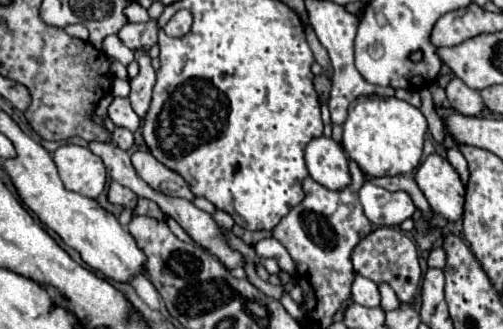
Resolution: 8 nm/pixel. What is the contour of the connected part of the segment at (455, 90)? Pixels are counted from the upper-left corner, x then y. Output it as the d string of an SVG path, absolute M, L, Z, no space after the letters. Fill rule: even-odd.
M453 77L449 81L449 85L445 87L445 91L447 91L449 107L459 111L461 115L475 117L483 111L483 99L481 99L479 91L467 87L459 77Z

